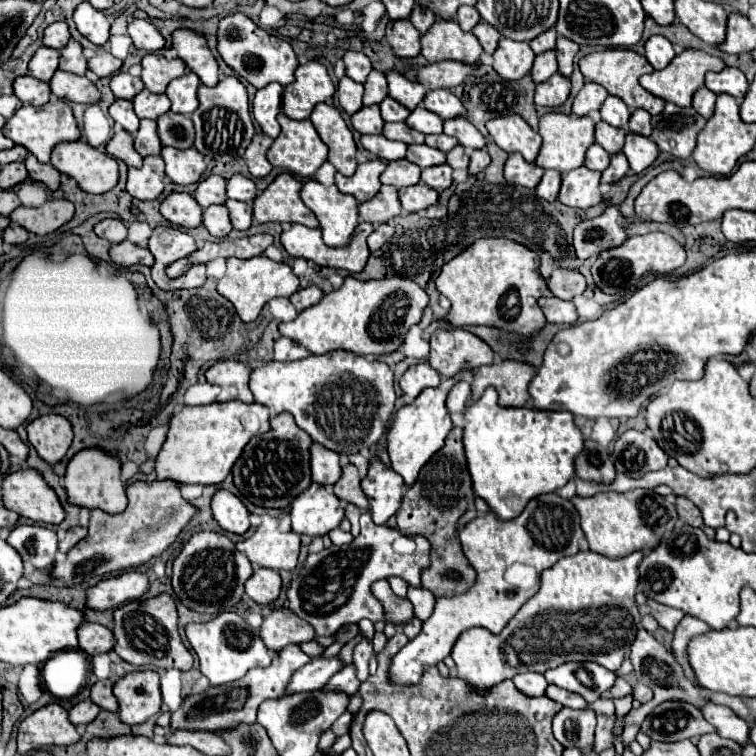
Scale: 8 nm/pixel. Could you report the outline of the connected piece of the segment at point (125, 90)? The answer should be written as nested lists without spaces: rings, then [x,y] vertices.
[[[116,73],[112,75],[110,89],[116,99],[134,99],[144,89],[144,83],[140,77],[134,77],[130,73]]]

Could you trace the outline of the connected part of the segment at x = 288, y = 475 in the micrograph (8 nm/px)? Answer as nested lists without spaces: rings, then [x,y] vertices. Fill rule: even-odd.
[[[280,413],[270,419],[270,431],[254,437],[232,467],[234,485],[238,491],[258,507],[288,507],[298,493],[308,489],[310,479],[310,451],[312,439],[302,431],[290,413]]]

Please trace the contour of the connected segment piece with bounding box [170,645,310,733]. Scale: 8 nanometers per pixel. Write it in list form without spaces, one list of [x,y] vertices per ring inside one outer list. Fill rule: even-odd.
[[[286,645],[286,649],[282,649],[282,651],[278,651],[274,655],[274,661],[272,661],[270,667],[250,669],[242,679],[238,679],[234,683],[226,683],[226,685],[218,685],[218,687],[210,685],[202,693],[188,695],[186,701],[182,703],[182,707],[172,713],[170,731],[186,729],[186,731],[212,731],[212,733],[218,733],[218,731],[224,731],[224,729],[236,729],[242,723],[246,723],[246,725],[254,723],[258,705],[262,701],[266,701],[266,699],[282,697],[292,673],[309,661],[310,657],[306,653],[302,653],[302,649],[298,645]]]

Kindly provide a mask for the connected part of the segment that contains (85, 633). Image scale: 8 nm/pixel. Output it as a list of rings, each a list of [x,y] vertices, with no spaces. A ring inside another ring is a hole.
[[[84,623],[78,629],[78,641],[80,641],[80,649],[84,653],[88,653],[90,657],[100,655],[100,653],[108,653],[114,647],[112,631],[106,629],[104,625],[98,625],[98,623]]]

